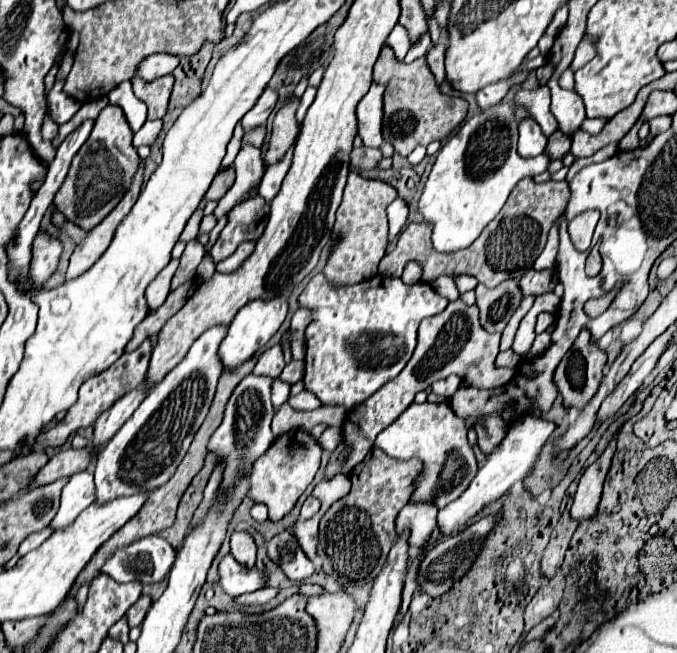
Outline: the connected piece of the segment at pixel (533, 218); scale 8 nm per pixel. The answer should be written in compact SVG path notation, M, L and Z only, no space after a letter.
M523 178L511 192L509 200L501 208L501 212L485 226L481 236L465 250L453 252L453 254L437 254L431 246L431 224L407 224L403 232L399 234L399 242L393 252L387 252L379 264L379 274L389 278L399 278L405 264L415 260L423 266L423 280L433 282L437 276L459 276L459 274L471 274L487 288L493 288L501 284L507 278L521 278L529 268L533 268L533 262L537 260L537 254L545 248L547 234L551 224L565 212L569 202L569 186L559 182L545 182L537 184L533 178Z

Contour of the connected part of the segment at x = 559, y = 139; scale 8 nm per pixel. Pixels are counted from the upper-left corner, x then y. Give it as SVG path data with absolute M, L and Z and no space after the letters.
M555 132L553 136L549 136L549 144L545 148L545 154L551 160L561 160L565 158L565 154L571 150L571 134L563 134L563 132Z

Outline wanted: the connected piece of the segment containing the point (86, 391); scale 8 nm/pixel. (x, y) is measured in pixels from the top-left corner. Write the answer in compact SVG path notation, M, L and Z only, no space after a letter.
M145 340L137 350L133 352L125 352L117 362L113 362L113 366L109 366L107 370L103 370L101 374L95 374L93 378L85 380L83 386L79 388L79 400L69 408L67 416L63 422L59 422L55 428L47 428L45 434L41 434L41 438L37 438L35 446L37 448L41 442L43 446L61 446L71 432L75 432L77 428L87 428L87 426L93 426L95 420L105 412L109 410L119 398L123 398L127 392L131 392L133 388L137 388L143 378L145 378L145 372L147 372L147 366L149 366L149 358L151 358L151 342Z

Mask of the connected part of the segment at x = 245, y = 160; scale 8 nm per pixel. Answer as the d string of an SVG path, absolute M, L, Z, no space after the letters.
M243 146L233 162L235 172L237 172L237 180L235 184L229 188L229 192L217 200L217 208L213 210L215 220L221 220L237 202L241 202L245 196L249 196L263 178L265 166L263 166L263 158L261 158L261 148L255 146Z

